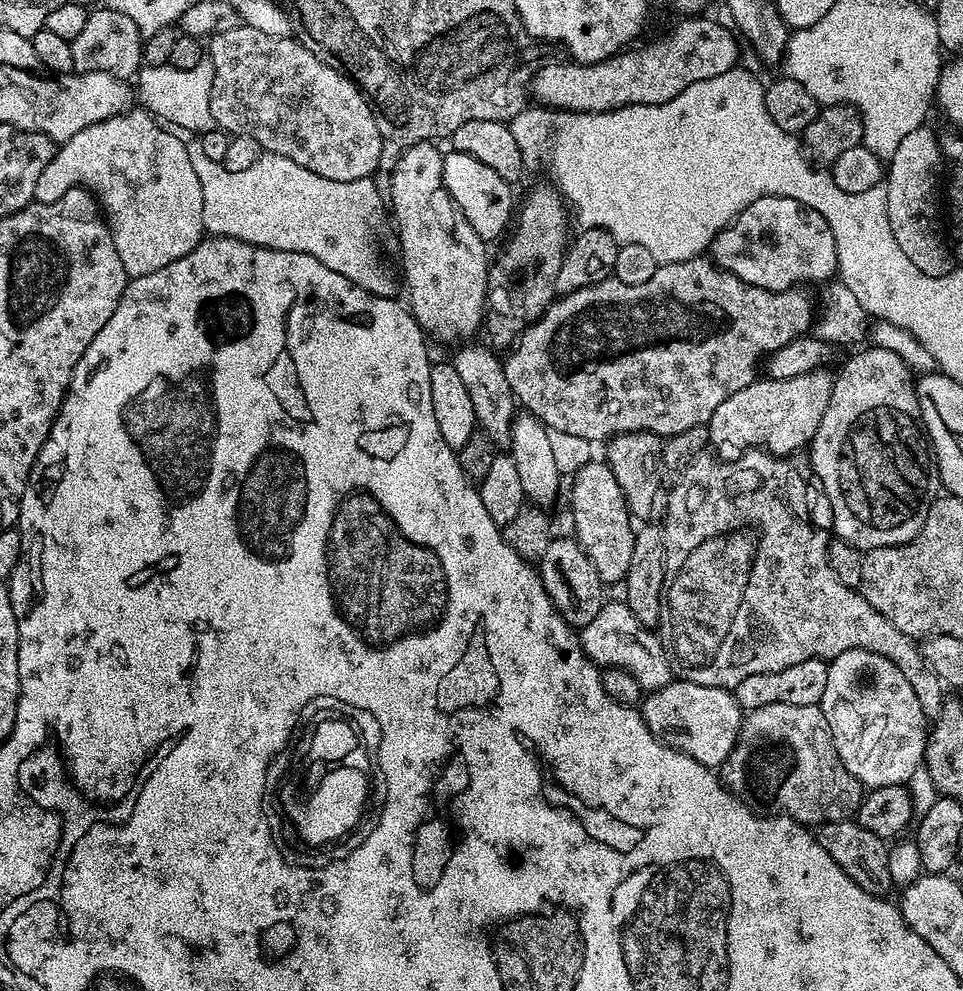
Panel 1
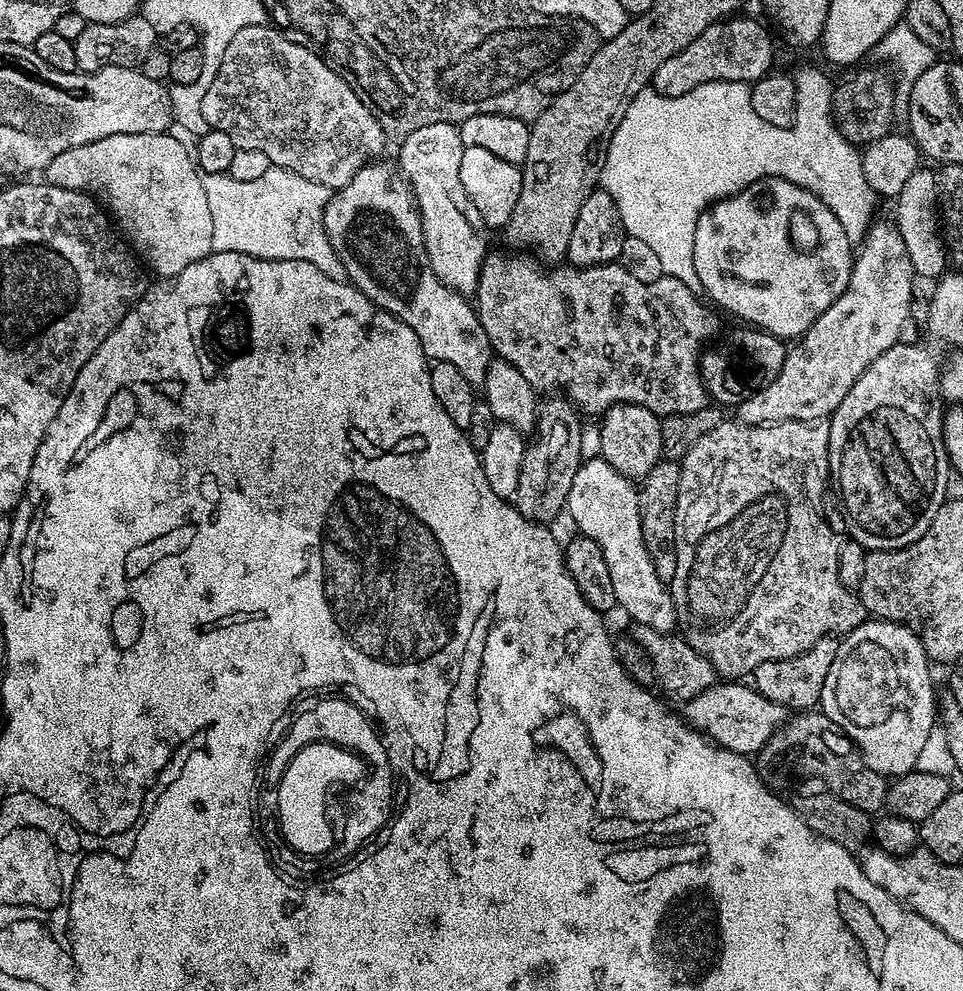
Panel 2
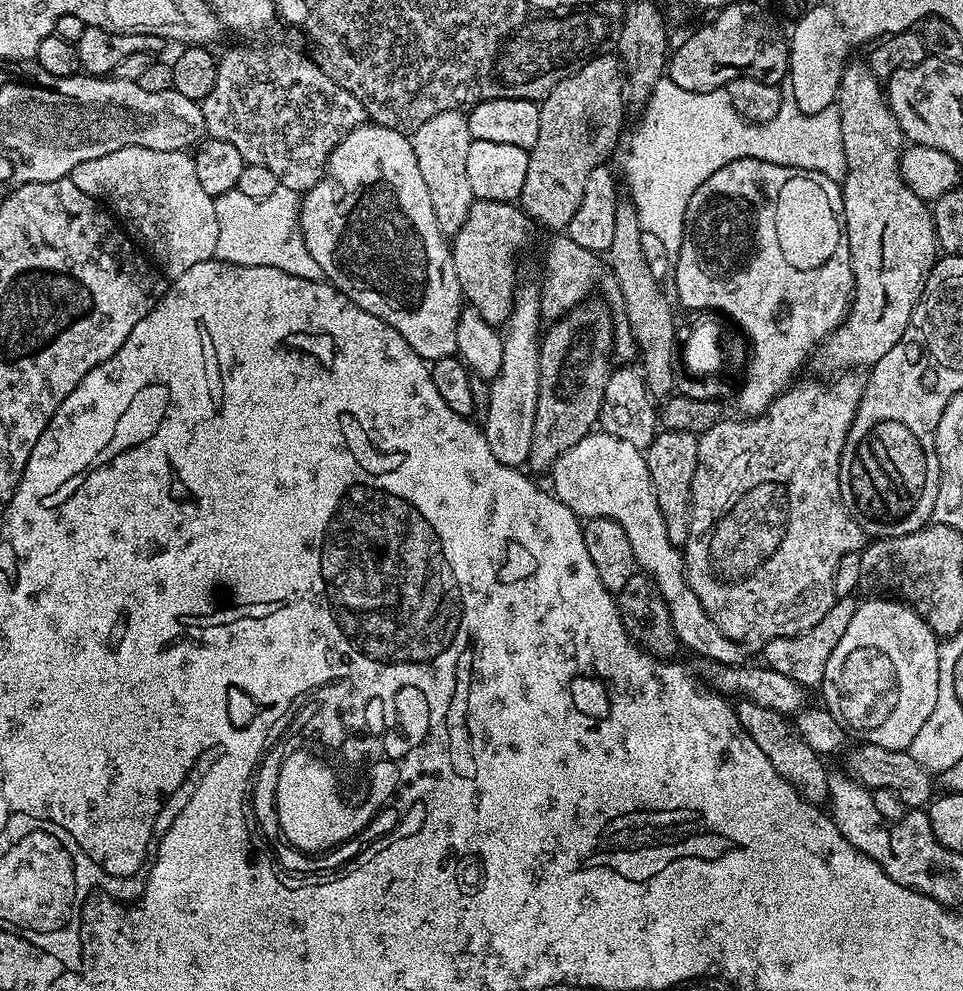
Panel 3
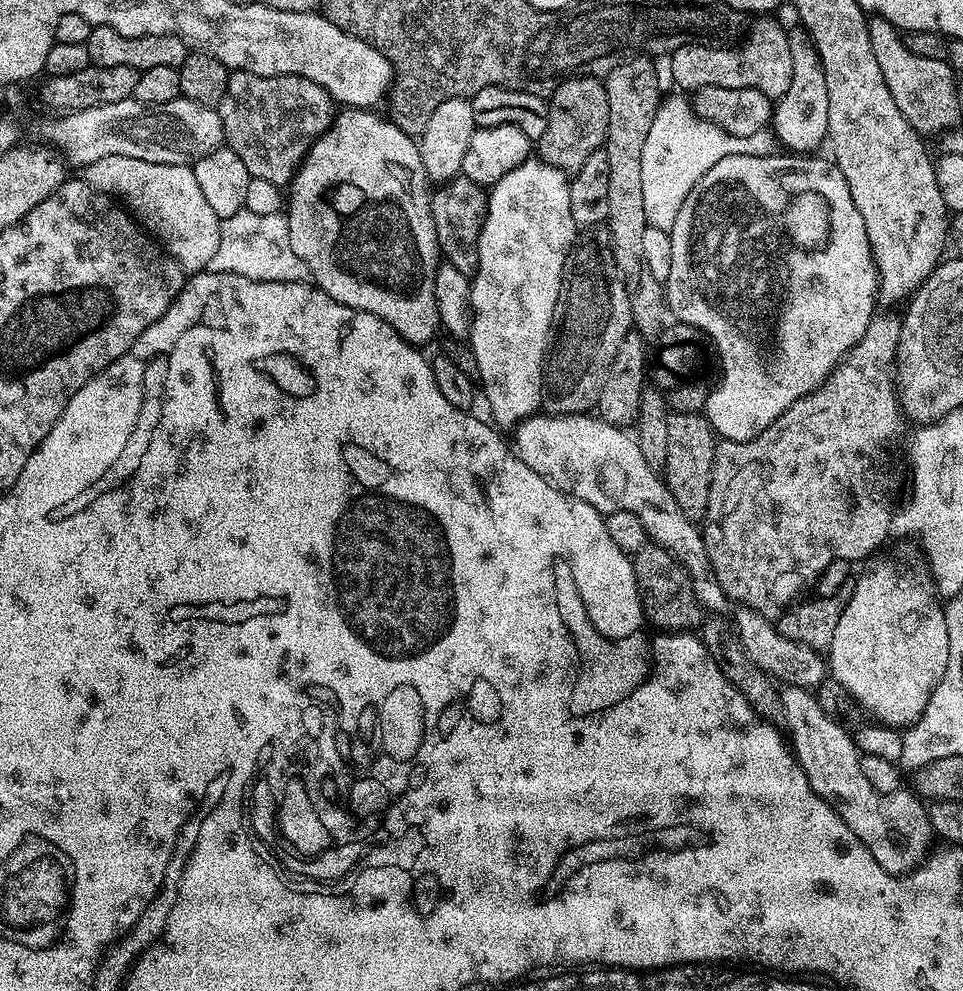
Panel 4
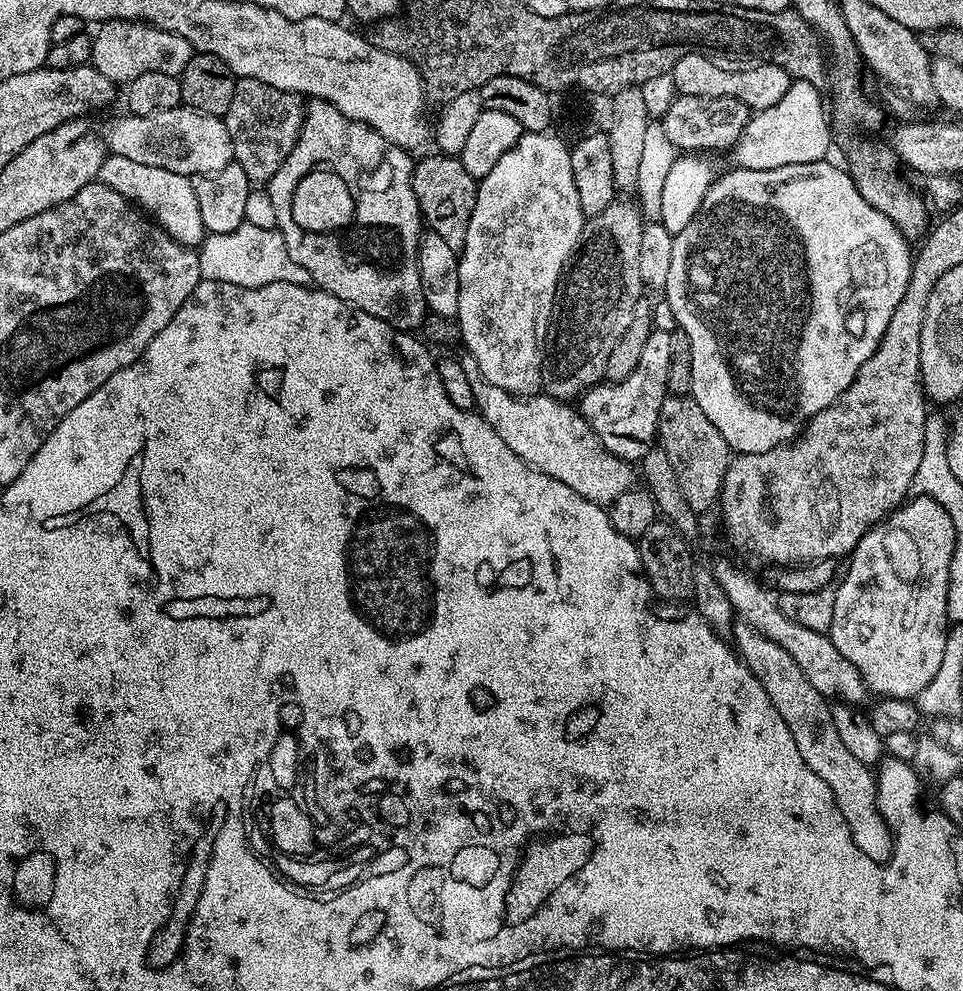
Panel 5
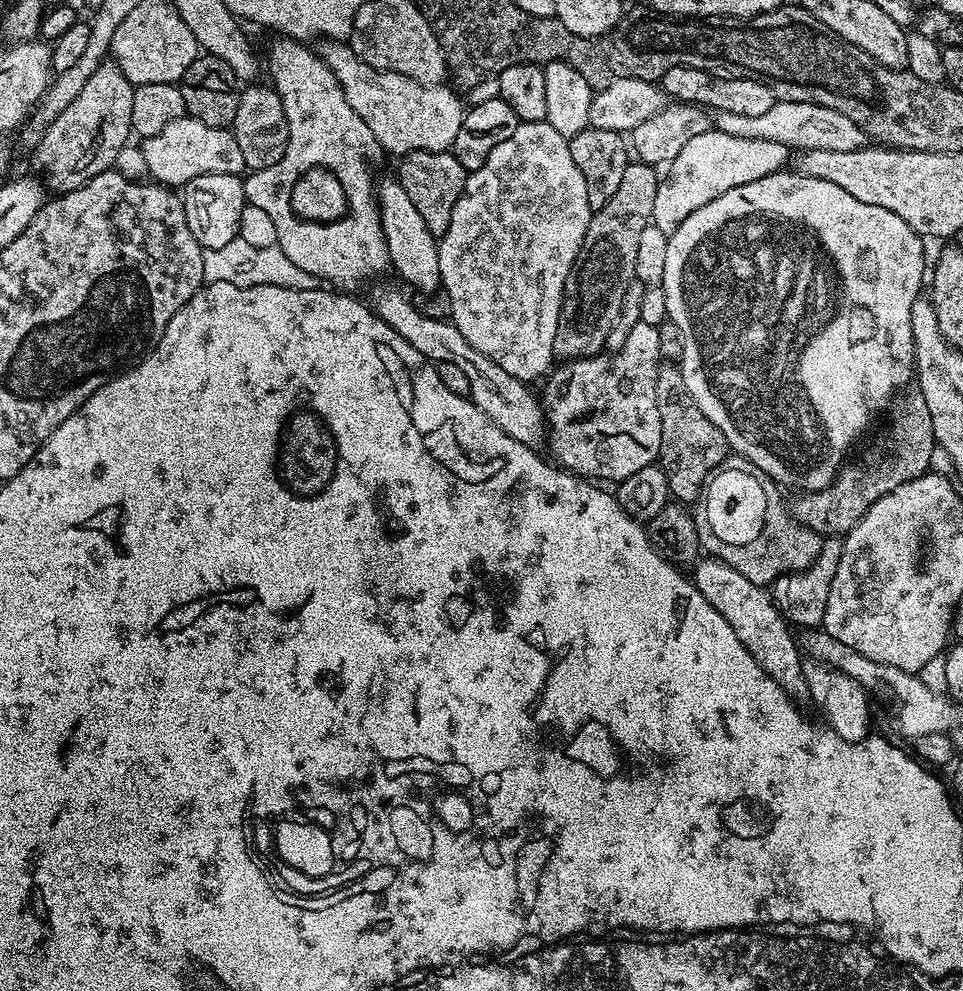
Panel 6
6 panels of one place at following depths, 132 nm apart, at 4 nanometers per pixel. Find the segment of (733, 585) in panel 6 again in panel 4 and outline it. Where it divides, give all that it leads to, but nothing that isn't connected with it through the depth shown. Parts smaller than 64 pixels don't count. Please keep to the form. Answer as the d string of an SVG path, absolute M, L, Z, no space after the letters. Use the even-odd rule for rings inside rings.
M785 687L780 701L782 724L788 727L786 736L791 751L813 790L839 814L850 830L854 830L854 834L858 834L882 870L901 878L916 871L928 860L928 847L934 841L925 801L912 790L878 794L878 790L870 786L866 774L862 774L861 755L856 751L851 731L847 727L844 729L839 719L827 716L809 689Z

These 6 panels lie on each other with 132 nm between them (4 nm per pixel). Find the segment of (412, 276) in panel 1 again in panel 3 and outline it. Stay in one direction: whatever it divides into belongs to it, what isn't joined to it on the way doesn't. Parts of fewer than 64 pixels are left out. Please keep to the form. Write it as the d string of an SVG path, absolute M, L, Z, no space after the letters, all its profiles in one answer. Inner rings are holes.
M443 112L419 124L410 136L416 165L418 170L422 170L422 182L426 182L434 214L444 230L455 230L462 226L474 199L466 178L462 148L456 145L456 132L463 133L466 124L463 119L456 118L453 113Z

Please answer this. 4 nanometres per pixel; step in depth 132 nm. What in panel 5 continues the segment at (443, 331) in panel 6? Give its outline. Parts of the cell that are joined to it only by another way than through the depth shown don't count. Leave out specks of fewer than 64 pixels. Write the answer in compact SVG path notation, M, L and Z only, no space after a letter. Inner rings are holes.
M464 354L459 359L462 362L462 370L466 370L466 375L470 377L470 386L474 389L475 411L483 416L486 423L496 431L498 438L502 438L502 442L506 442L506 446L510 446L510 450L514 450L514 454L518 454L518 458L522 458L531 468L554 478L557 485L570 486L570 490L582 494L582 498L592 500L595 504L601 506L611 504L614 498L618 498L618 494L622 494L627 488L633 487L633 465L629 461L606 451L600 441L596 439L592 427L584 421L583 416L571 403L555 400L554 397L543 394L512 396L506 390L502 390L502 386L487 383L484 377L480 375L478 362L474 362L472 356Z

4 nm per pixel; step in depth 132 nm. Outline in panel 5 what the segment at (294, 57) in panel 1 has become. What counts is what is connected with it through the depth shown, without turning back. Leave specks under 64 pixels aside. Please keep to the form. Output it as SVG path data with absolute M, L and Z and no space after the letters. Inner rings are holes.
M237 79L230 110L222 119L230 134L233 161L246 170L249 181L266 182L278 174L278 166L286 162L294 142L298 142L305 107L305 101L296 92L278 90L257 80Z

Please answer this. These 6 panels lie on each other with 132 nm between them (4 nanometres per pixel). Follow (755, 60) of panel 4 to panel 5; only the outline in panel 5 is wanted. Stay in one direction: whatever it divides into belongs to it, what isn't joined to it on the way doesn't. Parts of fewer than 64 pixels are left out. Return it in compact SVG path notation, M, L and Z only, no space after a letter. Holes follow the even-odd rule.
M697 52L686 54L686 58L678 58L674 62L670 79L682 96L725 96L726 98L738 98L738 102L746 102L746 106L753 113L766 110L770 106L778 106L782 102L786 90L790 90L793 79L777 64L753 63L752 68L740 68L744 66L725 66L723 63L706 58Z

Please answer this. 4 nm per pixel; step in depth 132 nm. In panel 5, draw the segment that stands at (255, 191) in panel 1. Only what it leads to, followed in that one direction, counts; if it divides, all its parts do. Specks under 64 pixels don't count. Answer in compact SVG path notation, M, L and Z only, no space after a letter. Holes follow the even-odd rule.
M240 224L238 230L230 230L226 234L205 235L204 241L198 246L200 257L200 275L205 280L230 282L234 286L257 288L270 282L290 282L291 284L311 285L312 279L298 262L290 258L286 250L286 242L276 228L263 228Z

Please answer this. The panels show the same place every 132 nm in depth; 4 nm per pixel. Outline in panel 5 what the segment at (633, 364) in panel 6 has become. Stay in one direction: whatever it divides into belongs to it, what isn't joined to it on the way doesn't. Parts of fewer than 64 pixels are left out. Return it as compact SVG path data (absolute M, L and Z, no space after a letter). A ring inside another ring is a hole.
M653 330L650 338L646 338L642 355L638 357L638 366L634 366L626 378L595 384L579 397L580 415L610 454L629 462L640 462L657 443L662 402L669 395L667 374L670 371L672 349L671 331Z

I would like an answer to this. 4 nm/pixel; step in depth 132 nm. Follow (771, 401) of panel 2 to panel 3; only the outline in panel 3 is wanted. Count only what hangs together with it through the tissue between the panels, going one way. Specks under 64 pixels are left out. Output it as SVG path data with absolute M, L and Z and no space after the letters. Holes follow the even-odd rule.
M852 62L845 67L844 73L840 76L838 108L839 104L838 119L842 126L842 150L846 154L848 171L842 181L844 193L842 232L846 237L846 252L852 255L850 275L854 287L850 293L850 307L846 312L848 320L841 319L839 321L841 324L832 333L829 331L823 337L822 343L810 356L810 364L820 372L832 372L828 374L844 374L849 370L860 370L856 368L862 367L863 364L874 365L878 362L878 358L882 358L882 354L890 351L890 346L894 346L894 342L898 342L898 338L906 334L906 326L914 314L921 294L924 293L928 275L932 273L932 267L936 265L938 259L936 227L932 221L929 205L921 200L920 195L908 187L900 176L898 157L906 137L888 106L881 81L877 80L868 69L867 63Z

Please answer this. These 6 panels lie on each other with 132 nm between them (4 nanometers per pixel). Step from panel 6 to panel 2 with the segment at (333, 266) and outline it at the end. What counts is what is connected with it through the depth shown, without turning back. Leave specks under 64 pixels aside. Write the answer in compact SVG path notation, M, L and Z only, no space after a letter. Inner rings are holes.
M369 162L365 164L363 168L358 170L358 174L354 174L354 178L350 178L350 182L346 186L335 189L329 195L328 205L324 211L326 238L330 238L330 246L334 248L334 254L338 254L338 258L342 258L342 266L348 275L348 283L353 284L362 294L366 294L366 298L370 302L374 302L382 310L389 312L394 318L406 322L406 326L410 326L414 330L414 334L418 334L418 342L422 346L424 355L428 357L429 361L445 360L446 362L450 362L450 366L455 366L464 375L466 382L470 382L473 386L483 385L484 379L486 378L486 370L494 358L494 353L492 344L486 338L486 330L482 330L480 316L476 313L475 307L465 297L447 288L434 274L434 270L430 266L428 255L424 249L424 231L422 230L422 222L420 221L420 211L416 209L416 202L408 181L404 179L403 175L393 165L392 169L388 164L376 163L380 162Z

